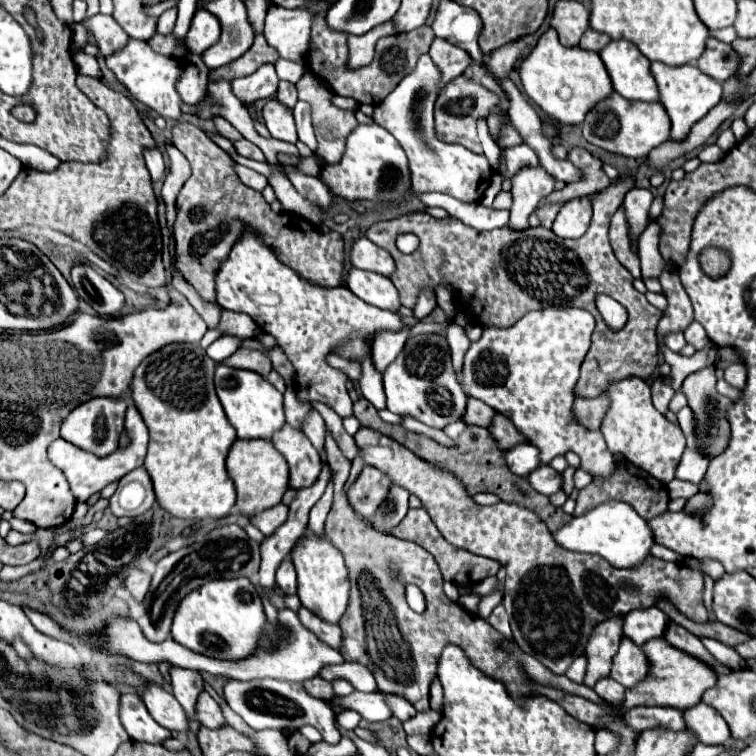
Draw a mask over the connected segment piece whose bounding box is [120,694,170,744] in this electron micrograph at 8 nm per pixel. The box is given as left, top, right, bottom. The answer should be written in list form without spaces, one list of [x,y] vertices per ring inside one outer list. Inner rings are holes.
[[[124,694],[120,702],[120,720],[130,734],[132,740],[142,740],[142,742],[164,742],[170,738],[170,730],[160,726],[146,710],[142,698],[138,694]]]

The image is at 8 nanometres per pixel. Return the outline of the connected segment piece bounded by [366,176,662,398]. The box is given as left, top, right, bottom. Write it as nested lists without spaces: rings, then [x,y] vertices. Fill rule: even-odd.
[[[622,176],[612,186],[592,196],[592,222],[588,232],[576,240],[564,240],[548,228],[528,228],[514,232],[498,228],[490,232],[478,232],[456,218],[432,218],[428,214],[406,214],[396,220],[376,222],[368,228],[366,238],[376,246],[390,252],[396,262],[396,270],[390,280],[400,292],[400,302],[408,308],[416,304],[418,292],[424,286],[436,288],[438,284],[450,284],[452,296],[460,310],[470,312],[480,326],[508,328],[518,322],[526,312],[548,306],[574,306],[584,308],[596,318],[592,334],[592,346],[580,370],[576,386],[578,396],[594,398],[608,390],[612,382],[624,378],[650,378],[658,362],[656,324],[662,316],[644,294],[632,286],[632,276],[616,260],[608,242],[610,216],[620,208],[626,192],[634,186],[634,176]],[[400,232],[412,232],[420,238],[420,246],[412,254],[400,254],[394,238]],[[596,294],[608,294],[628,310],[628,324],[620,332],[610,332],[604,324],[598,308]]]

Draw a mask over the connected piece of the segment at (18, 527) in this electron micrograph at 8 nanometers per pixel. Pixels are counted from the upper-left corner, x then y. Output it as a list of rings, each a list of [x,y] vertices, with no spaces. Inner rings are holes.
[[[13,516],[10,519],[8,519],[8,521],[13,530],[16,530],[16,531],[24,533],[24,534],[31,534],[37,530],[37,527],[34,524],[32,524],[31,522],[28,522],[25,520],[20,520]]]

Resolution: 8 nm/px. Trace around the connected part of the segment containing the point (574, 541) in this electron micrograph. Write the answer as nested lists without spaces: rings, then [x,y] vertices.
[[[610,500],[604,502],[592,510],[588,510],[582,516],[574,516],[568,524],[552,532],[558,546],[572,550],[572,552],[588,552],[598,554],[606,558],[616,568],[632,568],[638,562],[642,562],[646,556],[650,556],[650,546],[654,544],[652,530],[648,528],[648,522],[632,510],[630,504]]]

